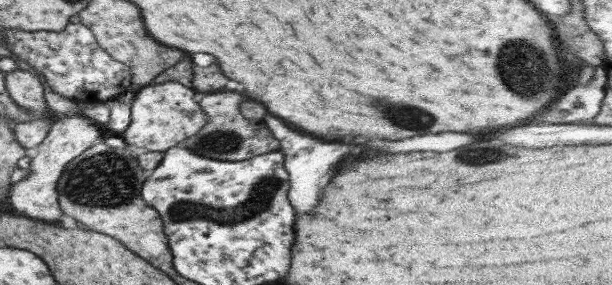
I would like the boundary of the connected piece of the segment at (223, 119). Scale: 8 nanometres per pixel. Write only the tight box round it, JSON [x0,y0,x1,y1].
[178,92,279,161]

